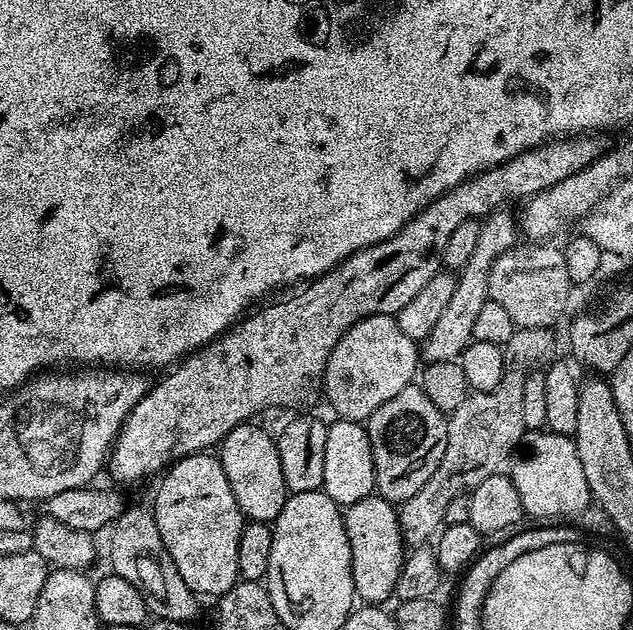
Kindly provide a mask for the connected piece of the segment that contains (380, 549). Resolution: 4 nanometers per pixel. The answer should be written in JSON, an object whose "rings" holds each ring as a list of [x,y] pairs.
{"rings":[[[370,496],[344,507],[347,540],[351,544],[351,576],[354,595],[365,604],[385,604],[394,597],[407,543],[401,534],[394,503]]]}

